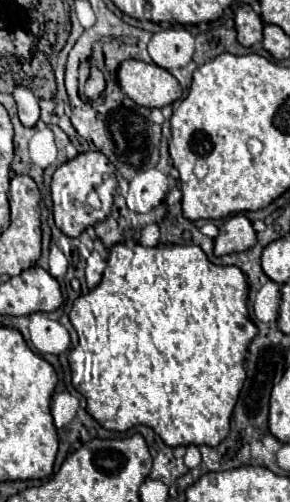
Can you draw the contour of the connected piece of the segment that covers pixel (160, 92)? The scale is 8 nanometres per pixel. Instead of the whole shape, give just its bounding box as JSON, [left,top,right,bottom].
[118,59,180,109]

